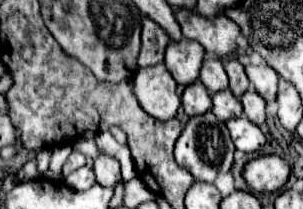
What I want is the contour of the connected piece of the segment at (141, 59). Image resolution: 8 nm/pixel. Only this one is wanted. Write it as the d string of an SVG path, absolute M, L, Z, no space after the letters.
M150 18L142 22L142 50L138 56L138 66L154 66L164 60L164 50L170 42L170 36Z

